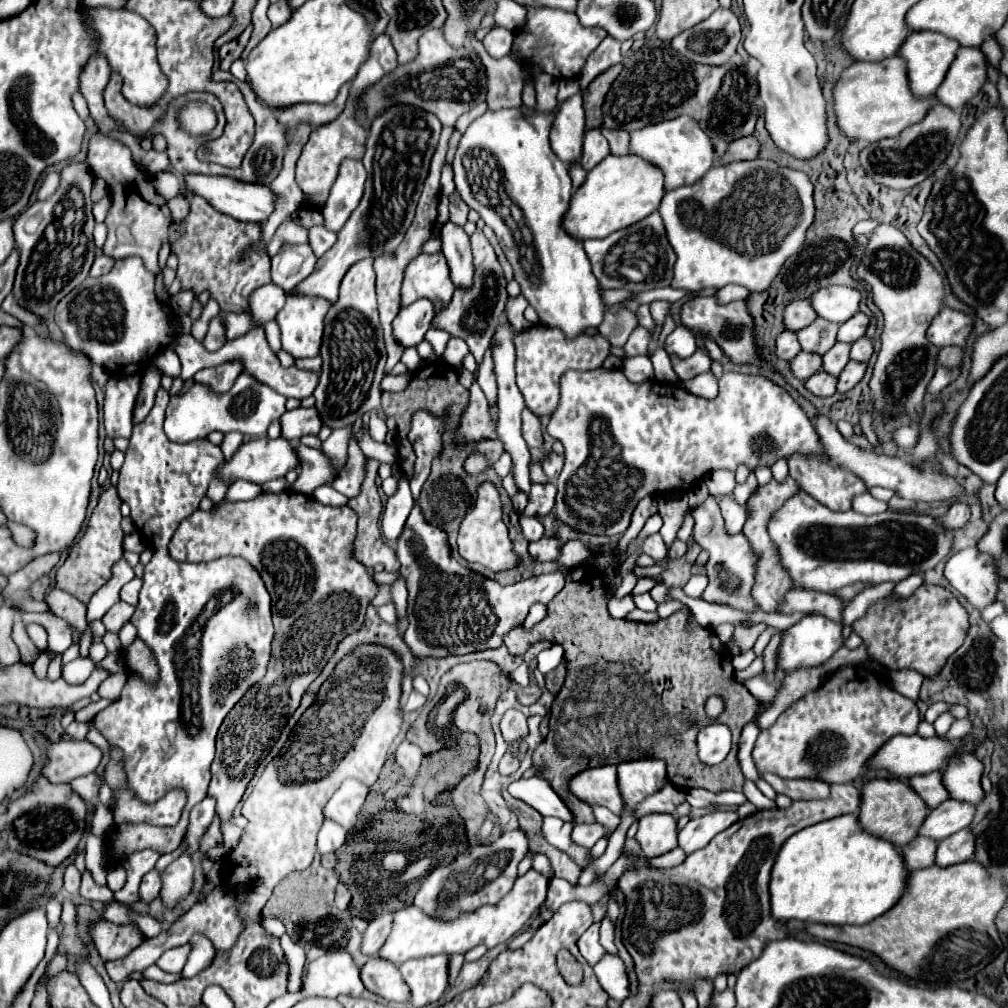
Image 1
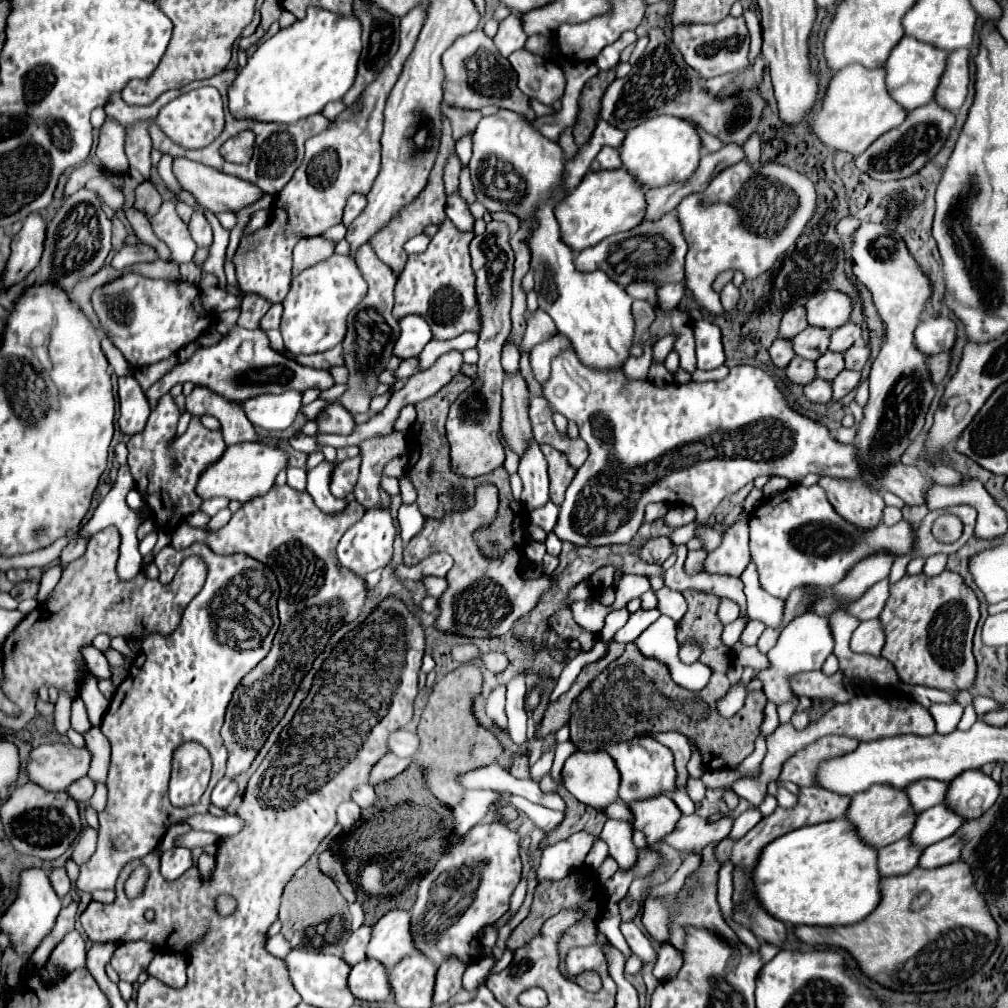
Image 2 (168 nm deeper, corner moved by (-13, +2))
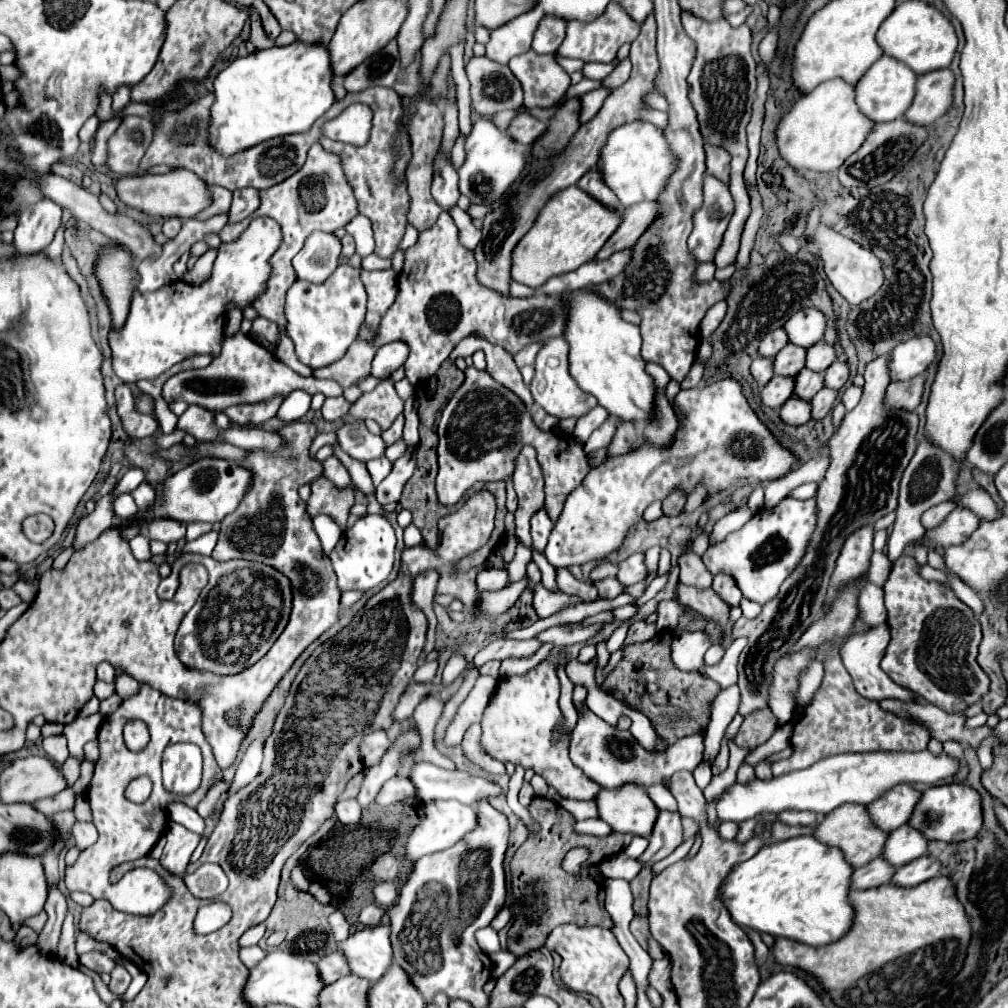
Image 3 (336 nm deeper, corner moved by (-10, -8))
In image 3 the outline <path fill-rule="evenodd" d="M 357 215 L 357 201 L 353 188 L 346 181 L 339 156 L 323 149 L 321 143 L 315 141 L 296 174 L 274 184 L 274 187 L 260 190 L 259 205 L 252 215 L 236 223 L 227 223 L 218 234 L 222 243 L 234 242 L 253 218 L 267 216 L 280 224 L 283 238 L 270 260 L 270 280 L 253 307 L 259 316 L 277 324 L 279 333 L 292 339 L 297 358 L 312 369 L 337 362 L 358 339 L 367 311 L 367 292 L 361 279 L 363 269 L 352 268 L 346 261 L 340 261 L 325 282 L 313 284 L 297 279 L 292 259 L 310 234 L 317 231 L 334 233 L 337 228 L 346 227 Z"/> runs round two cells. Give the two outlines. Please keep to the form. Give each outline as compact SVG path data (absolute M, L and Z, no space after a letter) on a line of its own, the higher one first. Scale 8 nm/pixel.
M315 141L307 152L307 158L302 168L286 181L274 184L274 187L259 191L259 205L252 215L236 223L227 223L219 232L222 243L234 242L239 238L253 218L267 216L280 224L282 240L278 250L271 257L272 273L267 281L266 290L257 298L253 307L259 316L277 324L279 333L287 335L287 319L285 316L285 302L288 289L296 282L297 275L293 268L292 259L301 250L310 234L321 231L334 233L338 228L346 227L352 219L359 215L357 201L353 188L342 171L341 160L338 155L323 149L319 141Z
M340 261L335 272L322 284L296 279L288 289L285 302L287 335L294 342L297 358L306 366L315 369L337 362L358 339L367 311L362 271L361 268L352 268L346 261Z

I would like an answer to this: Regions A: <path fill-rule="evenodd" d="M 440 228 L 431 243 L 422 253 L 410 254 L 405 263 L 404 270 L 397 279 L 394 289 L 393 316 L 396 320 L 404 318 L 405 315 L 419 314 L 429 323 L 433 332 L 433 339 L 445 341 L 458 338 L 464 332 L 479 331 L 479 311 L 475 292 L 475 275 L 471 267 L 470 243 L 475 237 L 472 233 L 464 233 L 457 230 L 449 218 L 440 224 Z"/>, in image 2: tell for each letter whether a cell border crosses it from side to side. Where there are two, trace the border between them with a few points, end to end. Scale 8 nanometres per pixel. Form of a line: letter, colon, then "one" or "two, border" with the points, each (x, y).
A: one

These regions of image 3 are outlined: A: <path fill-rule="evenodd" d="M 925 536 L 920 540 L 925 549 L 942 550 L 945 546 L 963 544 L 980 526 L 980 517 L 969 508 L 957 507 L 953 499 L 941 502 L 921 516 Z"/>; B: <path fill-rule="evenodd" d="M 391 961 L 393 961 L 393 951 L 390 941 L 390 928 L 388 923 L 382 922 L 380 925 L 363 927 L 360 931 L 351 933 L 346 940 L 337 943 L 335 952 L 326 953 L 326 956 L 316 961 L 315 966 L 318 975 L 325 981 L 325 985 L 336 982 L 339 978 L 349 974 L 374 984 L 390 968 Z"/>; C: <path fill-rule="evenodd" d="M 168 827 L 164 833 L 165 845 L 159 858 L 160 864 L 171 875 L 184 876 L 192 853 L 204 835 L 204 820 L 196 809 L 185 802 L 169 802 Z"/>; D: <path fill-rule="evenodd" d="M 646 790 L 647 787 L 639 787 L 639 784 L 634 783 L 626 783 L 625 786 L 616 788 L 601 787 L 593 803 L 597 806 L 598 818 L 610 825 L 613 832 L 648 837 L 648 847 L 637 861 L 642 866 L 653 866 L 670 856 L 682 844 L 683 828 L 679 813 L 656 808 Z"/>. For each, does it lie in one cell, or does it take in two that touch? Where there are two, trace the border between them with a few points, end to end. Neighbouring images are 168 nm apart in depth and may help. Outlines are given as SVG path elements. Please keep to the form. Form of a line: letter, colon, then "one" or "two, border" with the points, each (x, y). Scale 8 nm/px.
A: two, border (956, 507), (940, 524), (925, 531)
B: two, border (337, 948), (345, 958), (351, 973)
C: two, border (169, 821), (181, 823), (200, 835)
D: two, border (658, 809), (653, 823), (649, 836)

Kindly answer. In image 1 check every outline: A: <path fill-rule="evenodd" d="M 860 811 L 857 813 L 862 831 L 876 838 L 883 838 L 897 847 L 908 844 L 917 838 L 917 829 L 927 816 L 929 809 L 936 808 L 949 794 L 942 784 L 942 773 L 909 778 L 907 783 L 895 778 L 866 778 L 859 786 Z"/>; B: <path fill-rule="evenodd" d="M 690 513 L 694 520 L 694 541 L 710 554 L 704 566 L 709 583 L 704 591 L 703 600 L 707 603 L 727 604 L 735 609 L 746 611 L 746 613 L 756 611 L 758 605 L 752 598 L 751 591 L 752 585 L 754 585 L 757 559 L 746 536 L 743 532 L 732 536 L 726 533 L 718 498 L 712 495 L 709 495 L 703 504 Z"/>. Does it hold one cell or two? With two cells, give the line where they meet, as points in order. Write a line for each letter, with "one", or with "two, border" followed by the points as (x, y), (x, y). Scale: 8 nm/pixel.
A: two, border (907, 782), (907, 785), (929, 808)
B: one

